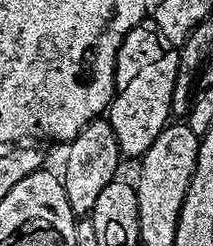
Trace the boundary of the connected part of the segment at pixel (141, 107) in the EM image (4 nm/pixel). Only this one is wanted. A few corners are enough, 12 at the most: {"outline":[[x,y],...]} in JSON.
{"outline":[[166,49],[110,100],[123,156],[171,122],[178,51]]}

